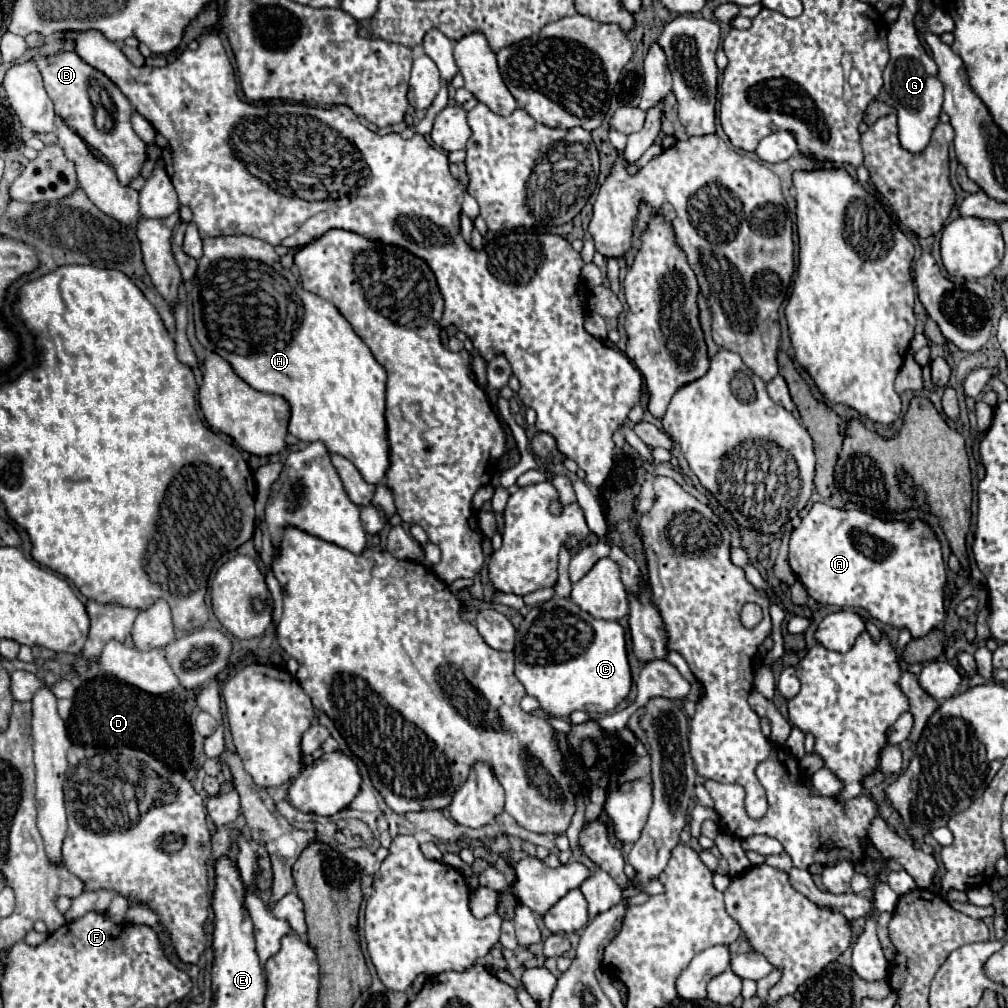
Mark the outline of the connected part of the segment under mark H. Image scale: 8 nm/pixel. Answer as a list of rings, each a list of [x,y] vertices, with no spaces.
[[[244,234],[204,238],[204,254],[198,260],[190,298],[198,342],[228,360],[234,372],[252,388],[286,398],[292,410],[288,424],[292,436],[302,442],[322,440],[330,452],[348,458],[366,482],[380,484],[384,480],[388,468],[384,420],[386,370],[332,302],[298,284],[296,276],[280,264],[280,256],[272,244]]]

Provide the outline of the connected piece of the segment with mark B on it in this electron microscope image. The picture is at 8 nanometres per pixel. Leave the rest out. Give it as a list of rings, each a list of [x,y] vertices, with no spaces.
[[[76,52],[34,58],[34,62],[42,72],[44,88],[56,106],[56,114],[62,116],[88,146],[96,148],[104,156],[104,160],[114,168],[120,184],[128,186],[134,178],[138,178],[146,162],[146,144],[130,124],[132,106],[118,86],[102,72],[88,66]]]

